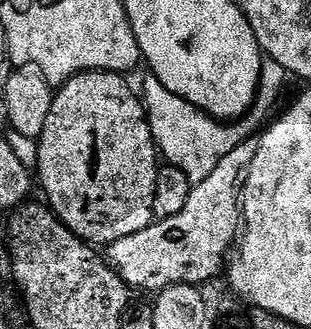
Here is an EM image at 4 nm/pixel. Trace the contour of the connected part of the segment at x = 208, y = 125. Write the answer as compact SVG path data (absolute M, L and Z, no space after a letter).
M264 59L263 69L259 75L259 90L250 112L234 122L220 122L202 112L200 108L185 102L177 94L173 94L156 76L144 76L141 99L147 109L147 120L151 124L151 133L158 151L170 167L180 168L193 182L209 178L209 174L217 170L217 164L221 162L221 158L225 158L225 154L229 154L238 144L248 143L252 139L251 135L255 131L258 133L268 123L272 115L270 112L274 110L275 103L283 92L285 79L283 67L277 61Z

